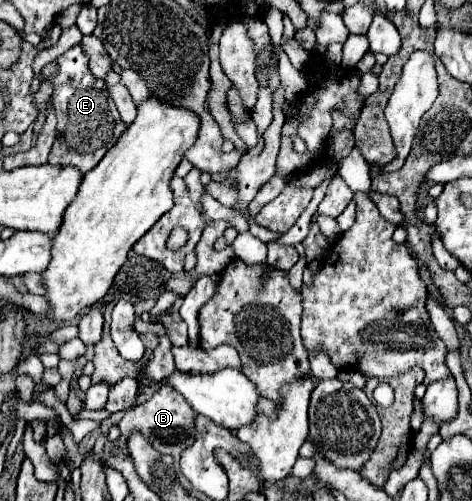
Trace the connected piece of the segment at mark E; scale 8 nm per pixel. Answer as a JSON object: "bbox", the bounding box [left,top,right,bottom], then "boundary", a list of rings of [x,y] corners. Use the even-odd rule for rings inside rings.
{"bbox":[40,43,126,175],"boundary":[[[80,43],[70,47],[62,55],[58,55],[52,63],[56,65],[56,73],[50,77],[40,75],[42,81],[52,83],[52,89],[54,89],[52,91],[52,107],[58,117],[58,137],[50,151],[48,163],[62,165],[62,167],[72,165],[72,167],[78,167],[80,173],[84,175],[100,163],[100,159],[106,155],[106,151],[124,133],[126,125],[120,121],[116,105],[110,99],[106,81],[96,79],[90,73],[88,55],[84,53]]]}

